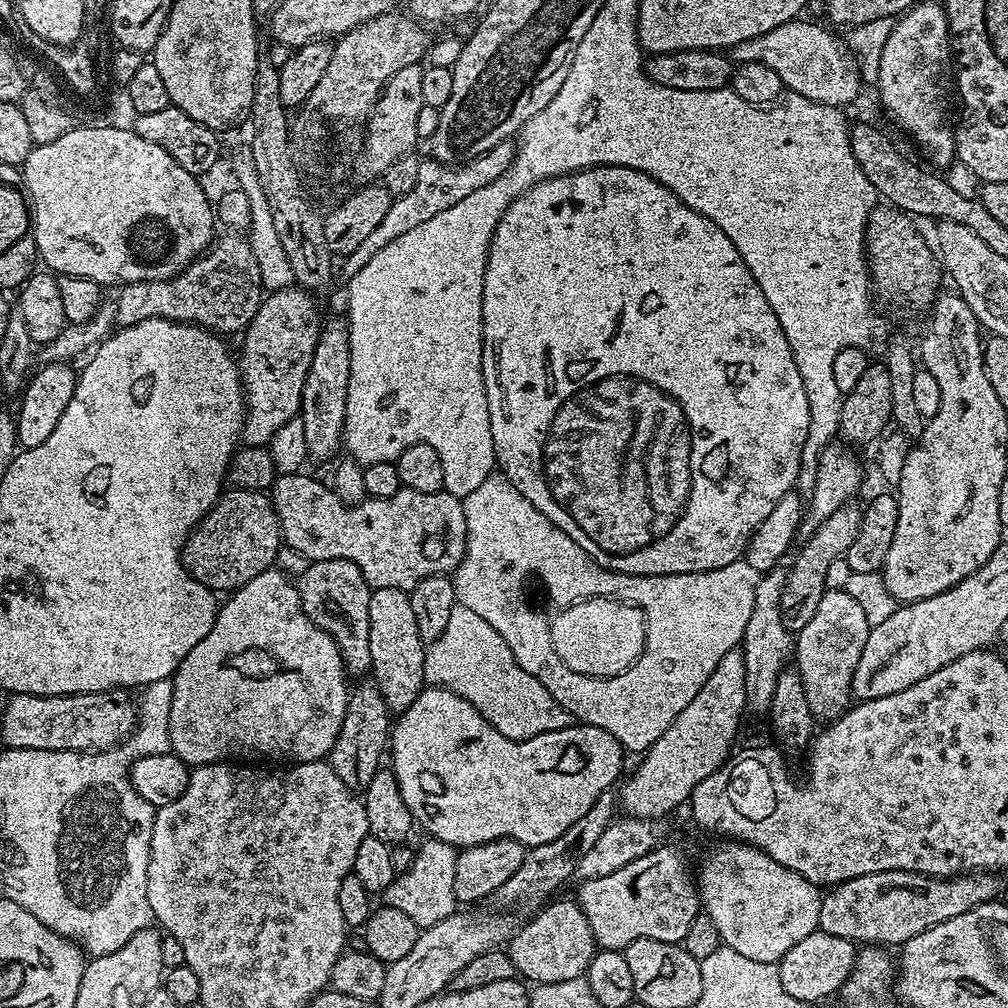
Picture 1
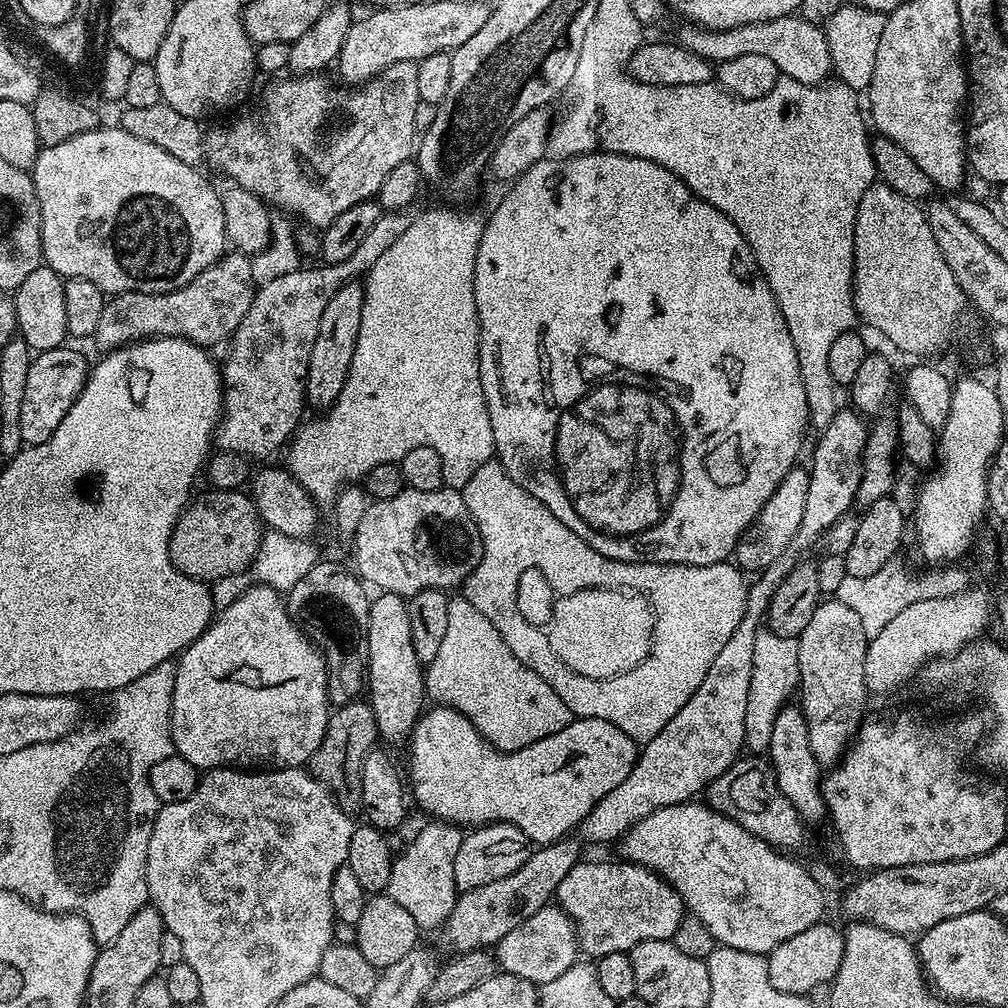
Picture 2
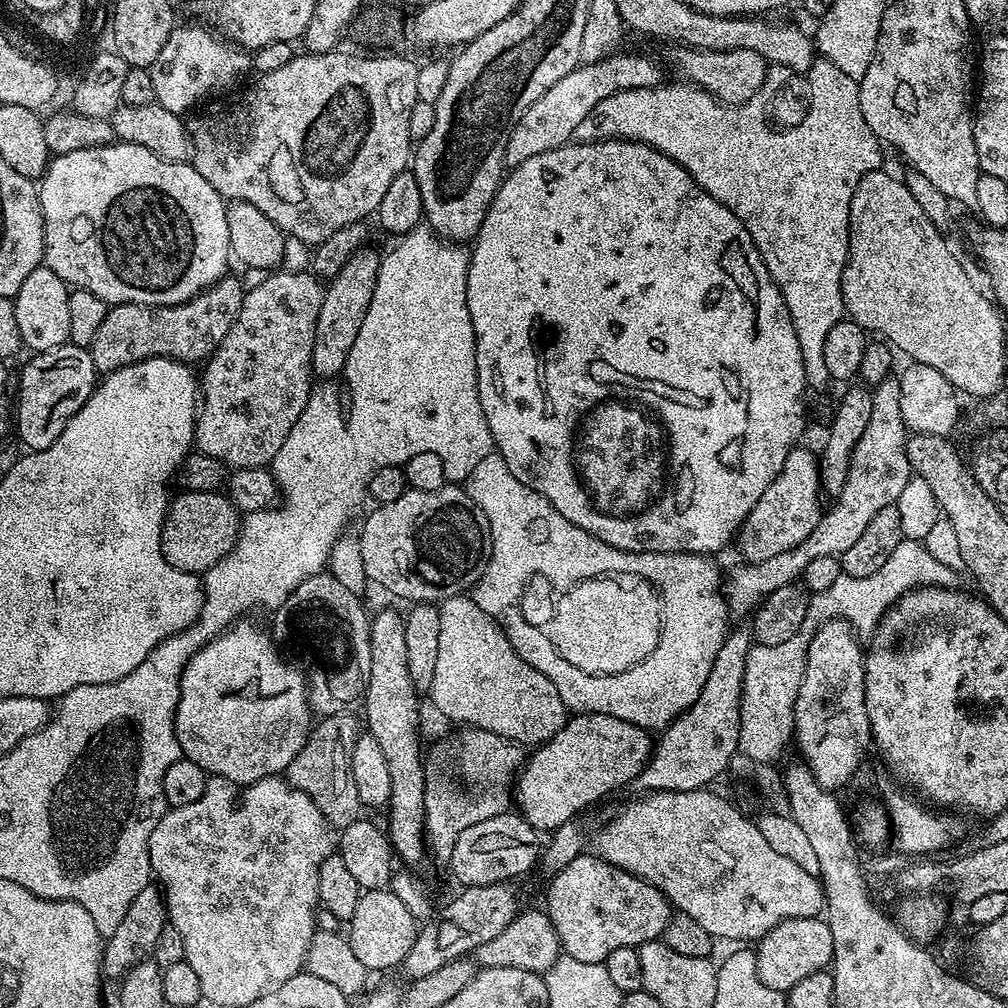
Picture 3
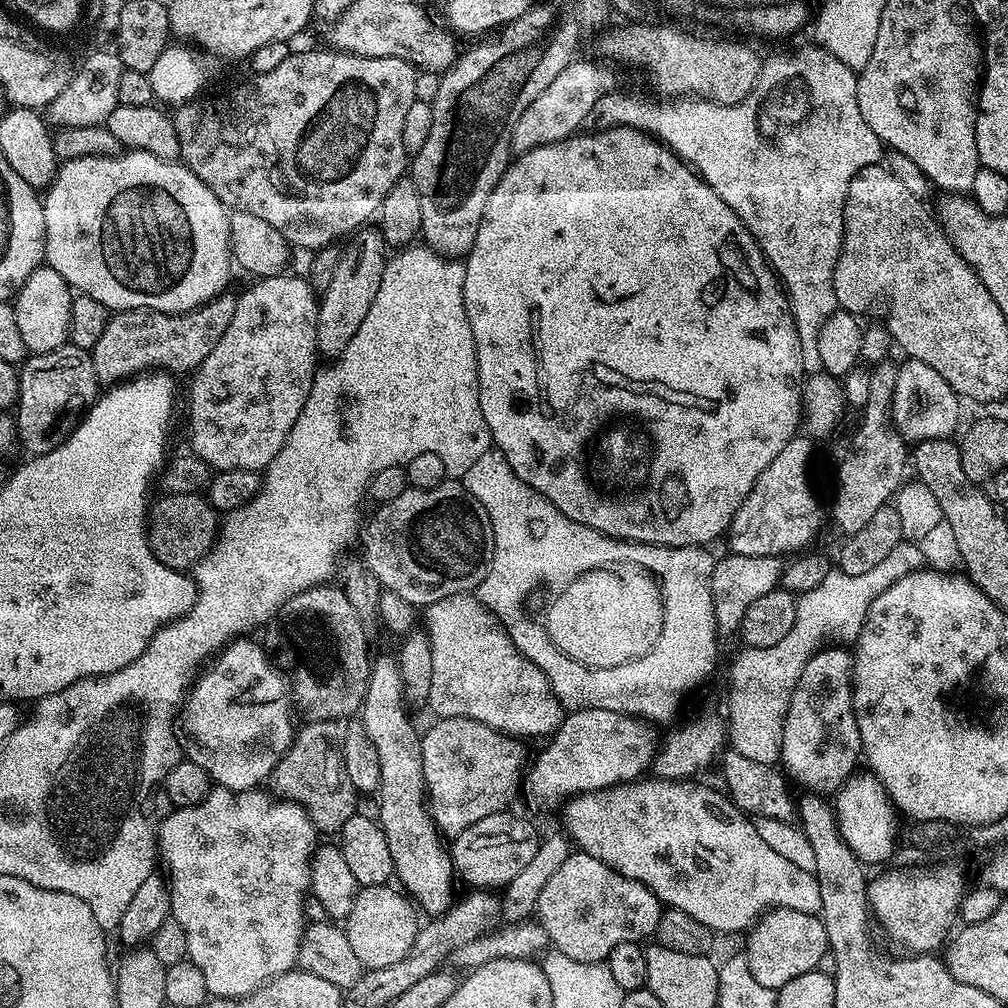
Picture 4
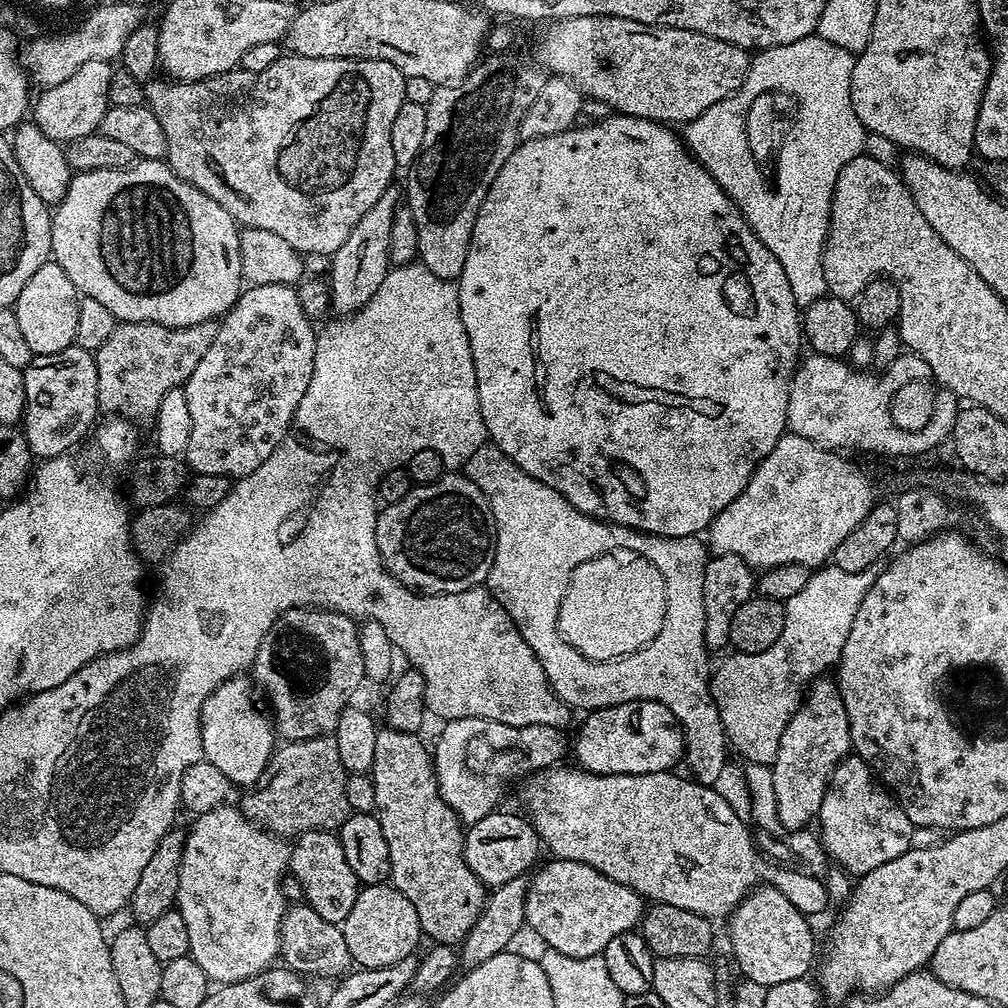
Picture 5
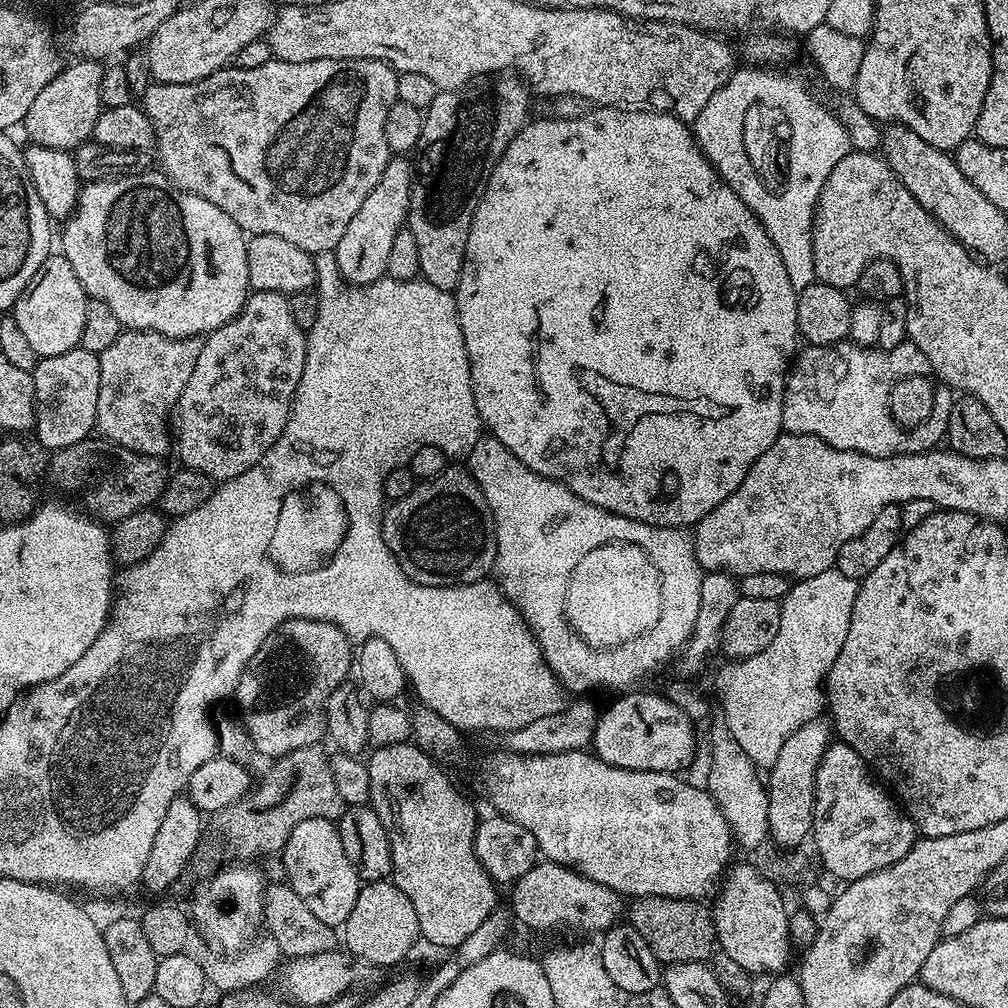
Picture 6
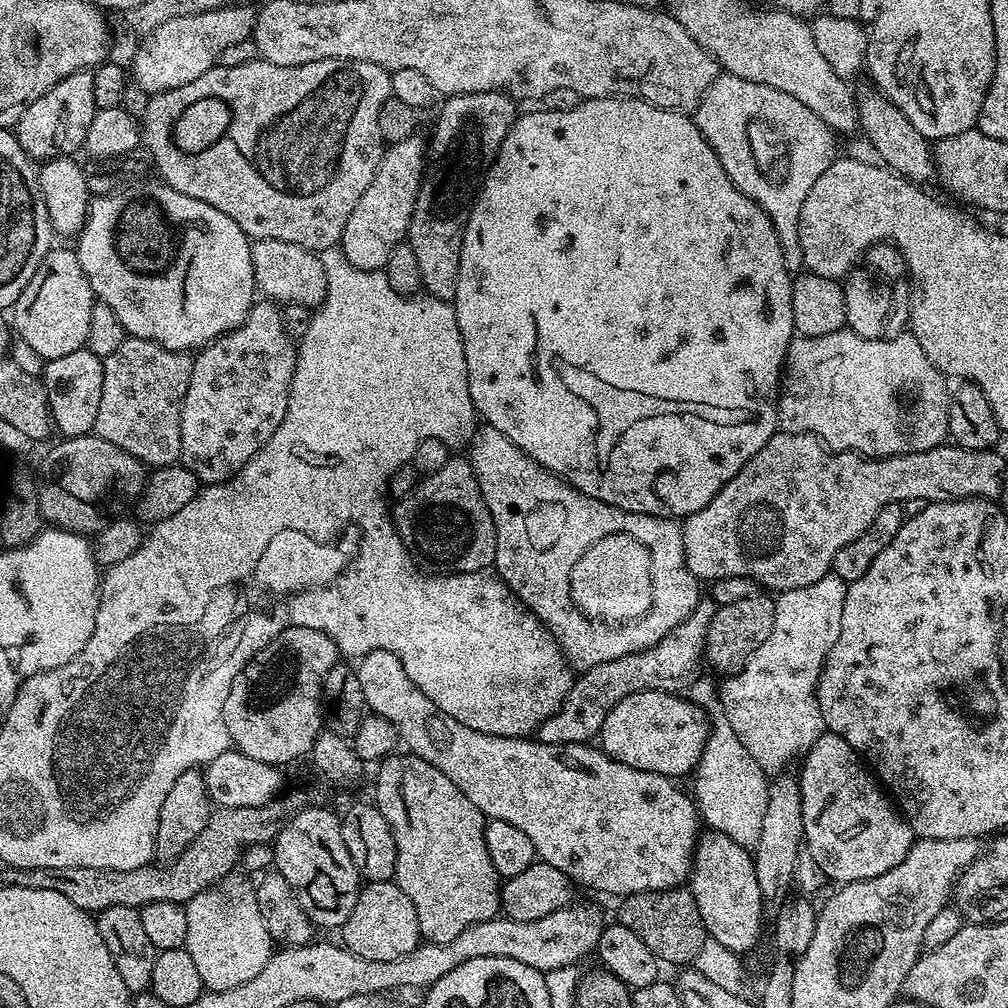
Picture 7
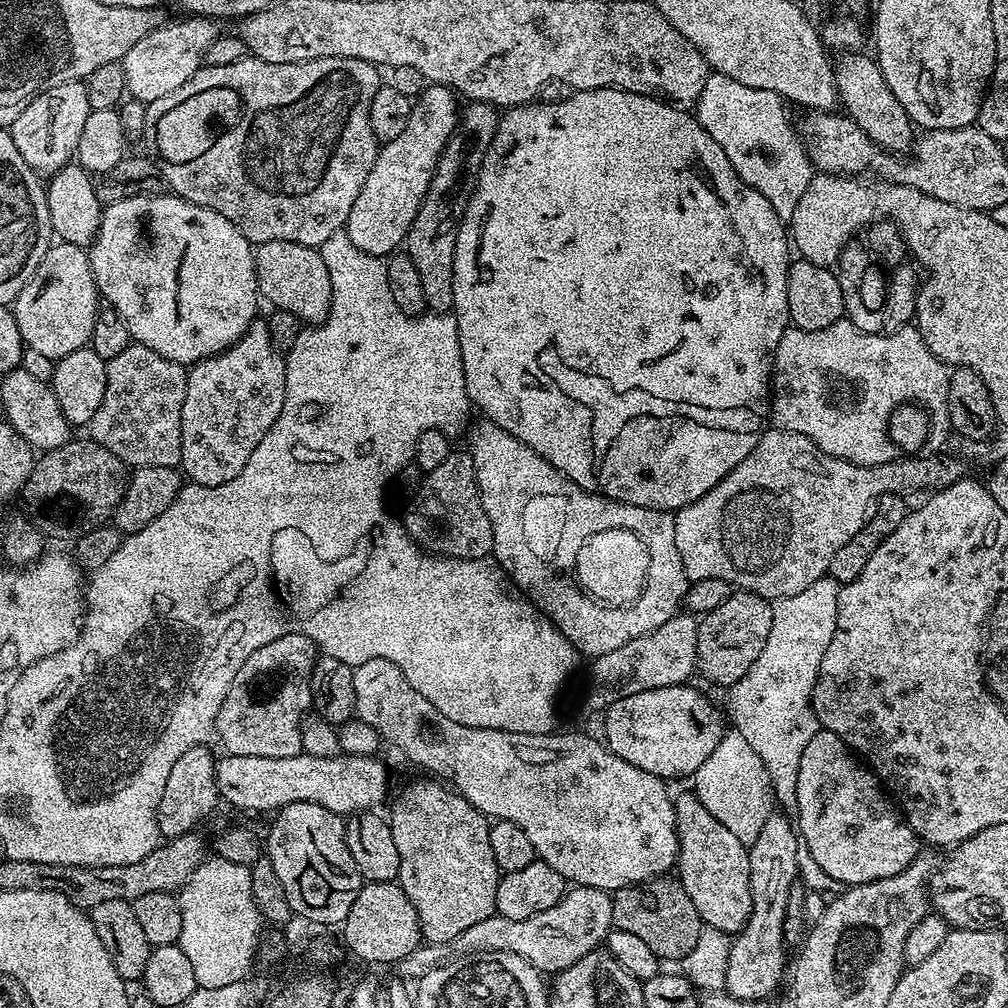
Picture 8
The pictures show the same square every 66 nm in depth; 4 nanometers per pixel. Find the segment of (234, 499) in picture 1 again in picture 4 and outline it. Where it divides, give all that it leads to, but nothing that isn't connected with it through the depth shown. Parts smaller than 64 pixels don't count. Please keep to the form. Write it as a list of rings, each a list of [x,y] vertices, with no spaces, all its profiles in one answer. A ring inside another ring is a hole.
[[[199,492],[161,495],[160,501],[151,505],[146,517],[148,545],[167,568],[191,569],[212,548],[218,535],[218,513]]]

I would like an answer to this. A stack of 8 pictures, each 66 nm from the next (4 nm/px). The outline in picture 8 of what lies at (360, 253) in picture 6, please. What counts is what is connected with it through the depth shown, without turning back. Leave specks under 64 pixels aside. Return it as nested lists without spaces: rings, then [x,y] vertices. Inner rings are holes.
[[[432,84],[425,87],[424,93],[413,103],[406,130],[402,130],[402,134],[398,134],[398,138],[387,141],[377,151],[374,166],[370,170],[362,190],[358,190],[358,198],[354,198],[354,206],[350,206],[346,225],[350,242],[354,242],[354,246],[358,246],[358,250],[371,256],[384,258],[395,253],[399,249],[396,247],[399,244],[401,247],[407,241],[410,226],[418,214],[418,206],[422,206],[422,198],[426,198],[430,178],[434,178],[438,158],[442,154],[446,142],[450,142],[456,129],[456,123],[460,120],[461,109],[458,104],[456,108],[456,100],[458,101],[457,93],[442,84]]]

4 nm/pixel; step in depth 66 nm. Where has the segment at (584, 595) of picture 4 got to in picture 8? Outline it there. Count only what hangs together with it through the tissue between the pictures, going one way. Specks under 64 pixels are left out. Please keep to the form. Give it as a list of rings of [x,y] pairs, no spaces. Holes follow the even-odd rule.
[[[602,530],[598,534],[590,534],[590,538],[586,538],[586,542],[582,542],[582,546],[576,555],[574,575],[576,583],[593,600],[605,606],[627,606],[633,604],[642,594],[644,582],[648,578],[649,566],[648,551],[644,545],[644,540],[638,538],[638,534],[634,534],[630,530]]]

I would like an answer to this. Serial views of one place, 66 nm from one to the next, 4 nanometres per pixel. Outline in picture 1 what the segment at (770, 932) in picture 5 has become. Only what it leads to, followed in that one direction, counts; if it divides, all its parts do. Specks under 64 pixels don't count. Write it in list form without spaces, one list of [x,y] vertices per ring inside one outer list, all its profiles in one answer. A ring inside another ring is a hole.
[[[821,930],[802,938],[802,942],[790,946],[790,950],[786,950],[784,957],[778,961],[786,994],[790,994],[790,998],[798,998],[805,1005],[812,1004],[815,1000],[824,1000],[827,996],[835,997],[848,980],[852,967],[856,965],[857,951],[853,941]]]

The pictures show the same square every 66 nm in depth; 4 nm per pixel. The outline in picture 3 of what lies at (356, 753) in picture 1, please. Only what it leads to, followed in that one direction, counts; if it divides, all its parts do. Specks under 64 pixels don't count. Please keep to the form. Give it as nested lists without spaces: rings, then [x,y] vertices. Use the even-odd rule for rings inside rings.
[[[352,714],[317,719],[303,750],[290,762],[286,771],[288,786],[305,792],[314,806],[318,806],[325,821],[336,830],[361,819],[358,789],[354,786],[354,774],[350,774],[350,738],[355,737],[357,732]]]

